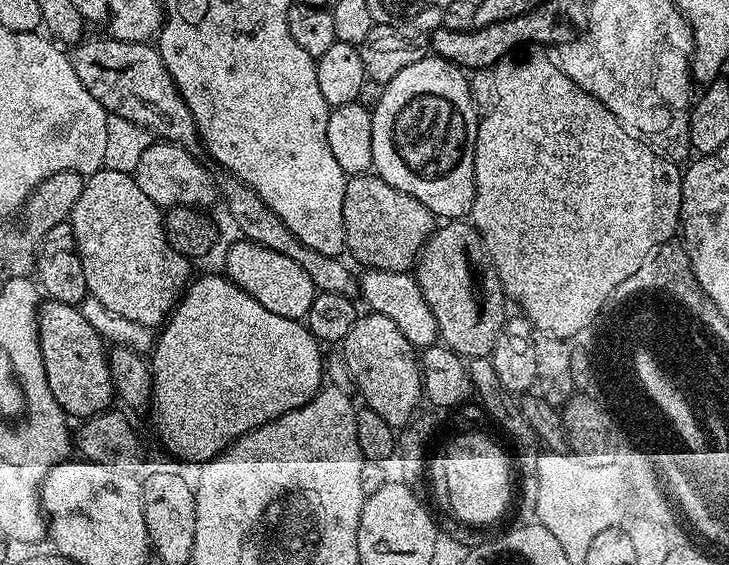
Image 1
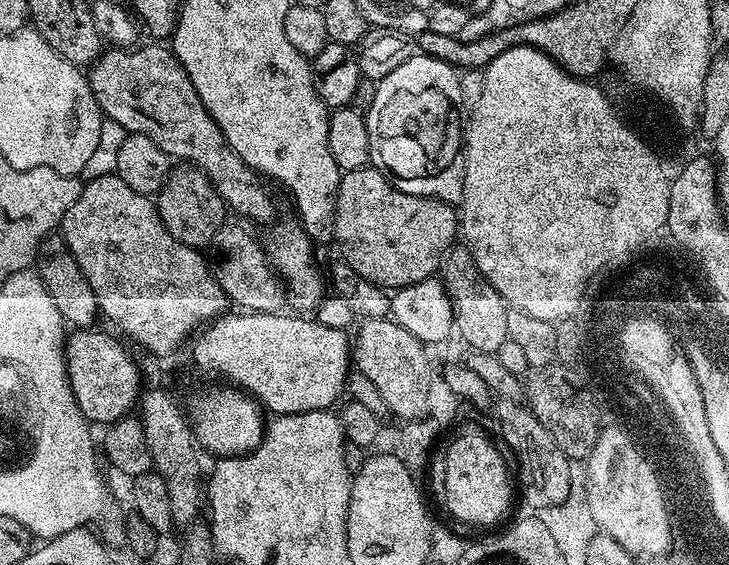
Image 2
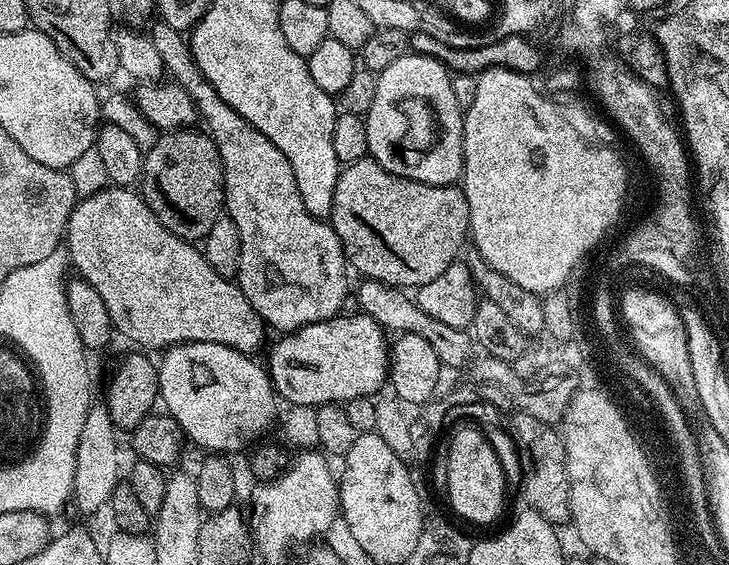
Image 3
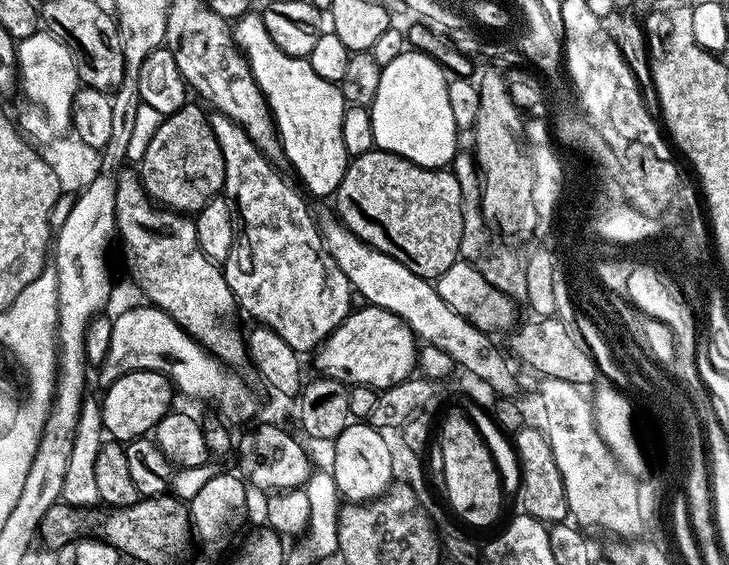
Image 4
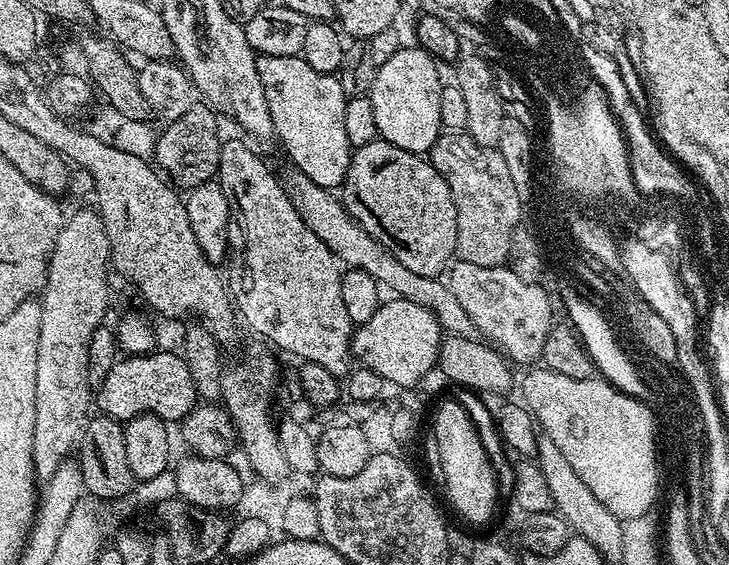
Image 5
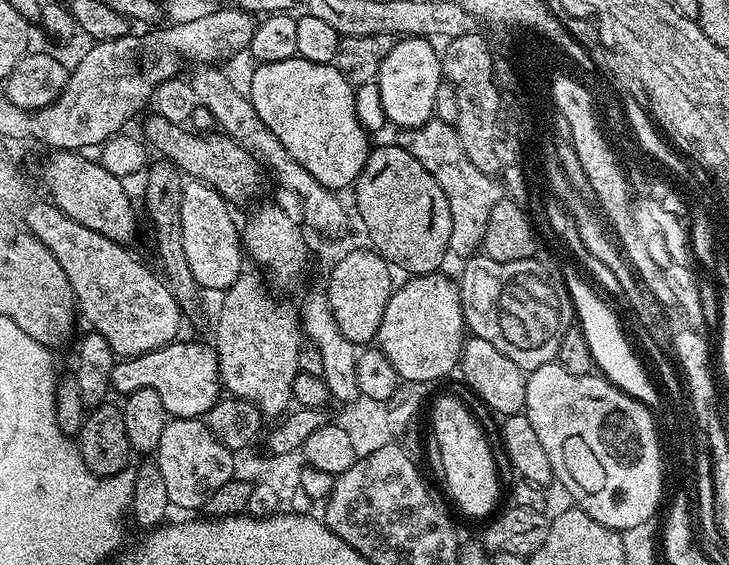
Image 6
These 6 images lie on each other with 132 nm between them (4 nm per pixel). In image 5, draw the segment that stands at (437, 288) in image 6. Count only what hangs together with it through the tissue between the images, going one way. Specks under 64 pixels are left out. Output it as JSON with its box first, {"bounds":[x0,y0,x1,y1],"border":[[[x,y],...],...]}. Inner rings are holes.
{"bounds":[352,299,442,388],"border":[[[385,299],[369,321],[352,333],[352,354],[357,365],[374,370],[389,385],[416,388],[428,371],[437,367],[442,331],[438,318],[416,302]]]}

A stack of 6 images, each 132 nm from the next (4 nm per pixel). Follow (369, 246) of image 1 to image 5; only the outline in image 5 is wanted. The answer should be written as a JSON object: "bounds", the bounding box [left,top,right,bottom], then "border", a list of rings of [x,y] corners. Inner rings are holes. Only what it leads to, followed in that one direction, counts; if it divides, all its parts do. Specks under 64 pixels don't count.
{"bounds":[342,138,458,277],"border":[[[379,138],[355,149],[352,153],[352,165],[348,167],[342,185],[342,203],[367,234],[377,239],[390,254],[415,274],[439,277],[456,256],[458,226],[450,186],[446,186],[446,178],[442,178],[442,174],[434,170],[431,159],[419,152],[402,150],[402,146],[394,146]]]}

